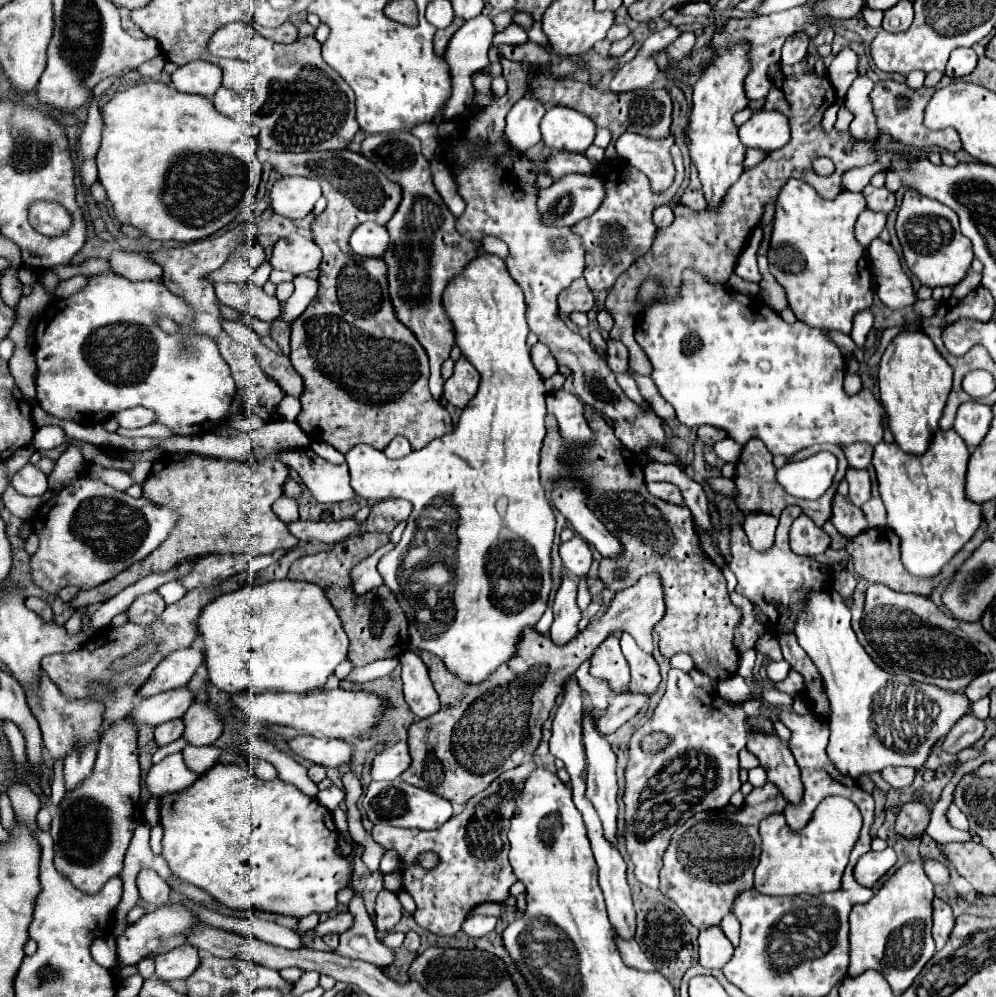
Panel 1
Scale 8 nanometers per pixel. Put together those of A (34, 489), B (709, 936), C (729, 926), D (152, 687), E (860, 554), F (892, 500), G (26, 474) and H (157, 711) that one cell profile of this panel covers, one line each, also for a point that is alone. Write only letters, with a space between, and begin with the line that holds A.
A G
B
C
D
E
F
H

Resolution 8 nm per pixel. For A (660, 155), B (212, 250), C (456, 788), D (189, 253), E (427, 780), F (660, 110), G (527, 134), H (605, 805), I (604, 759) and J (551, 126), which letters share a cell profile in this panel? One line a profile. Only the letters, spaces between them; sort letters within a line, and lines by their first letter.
A
B D
C E
F
G
H I
J

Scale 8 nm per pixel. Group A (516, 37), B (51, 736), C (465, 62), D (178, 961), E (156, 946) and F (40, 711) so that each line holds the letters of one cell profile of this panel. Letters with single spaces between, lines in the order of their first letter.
A
B F
C
D
E

